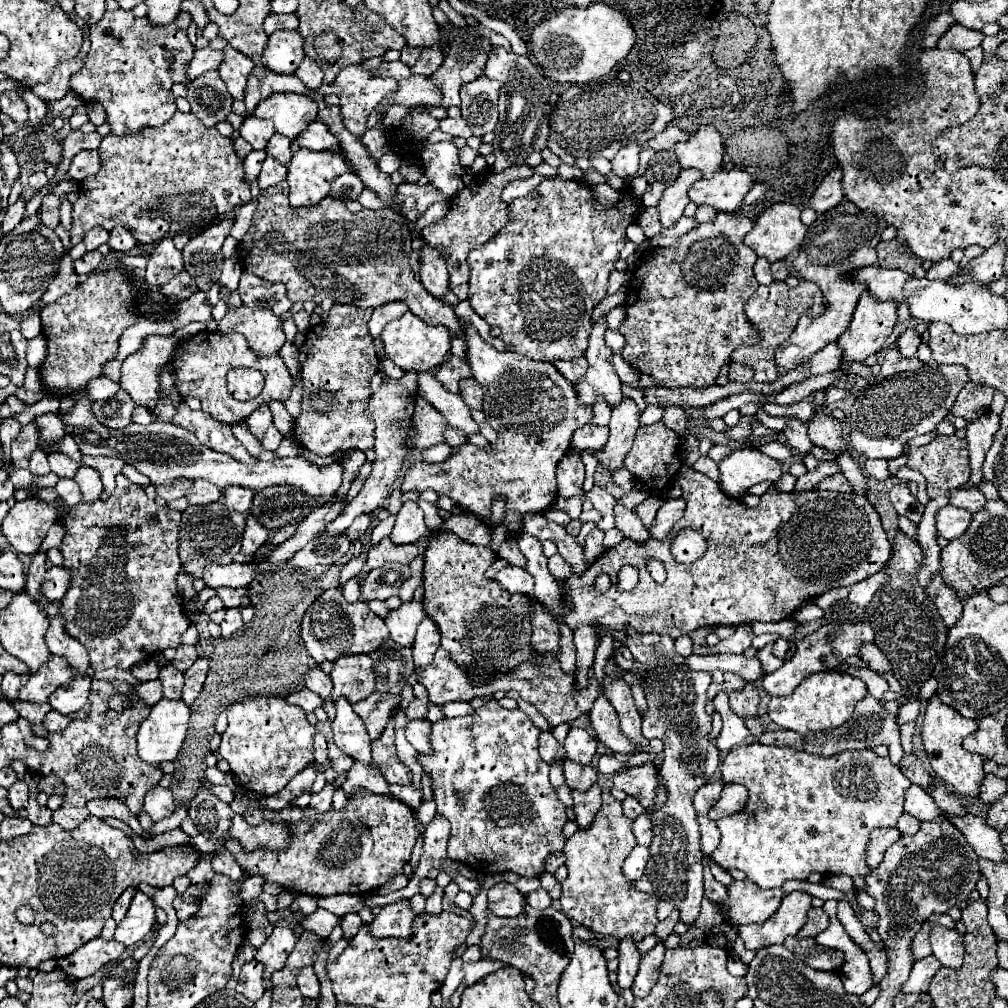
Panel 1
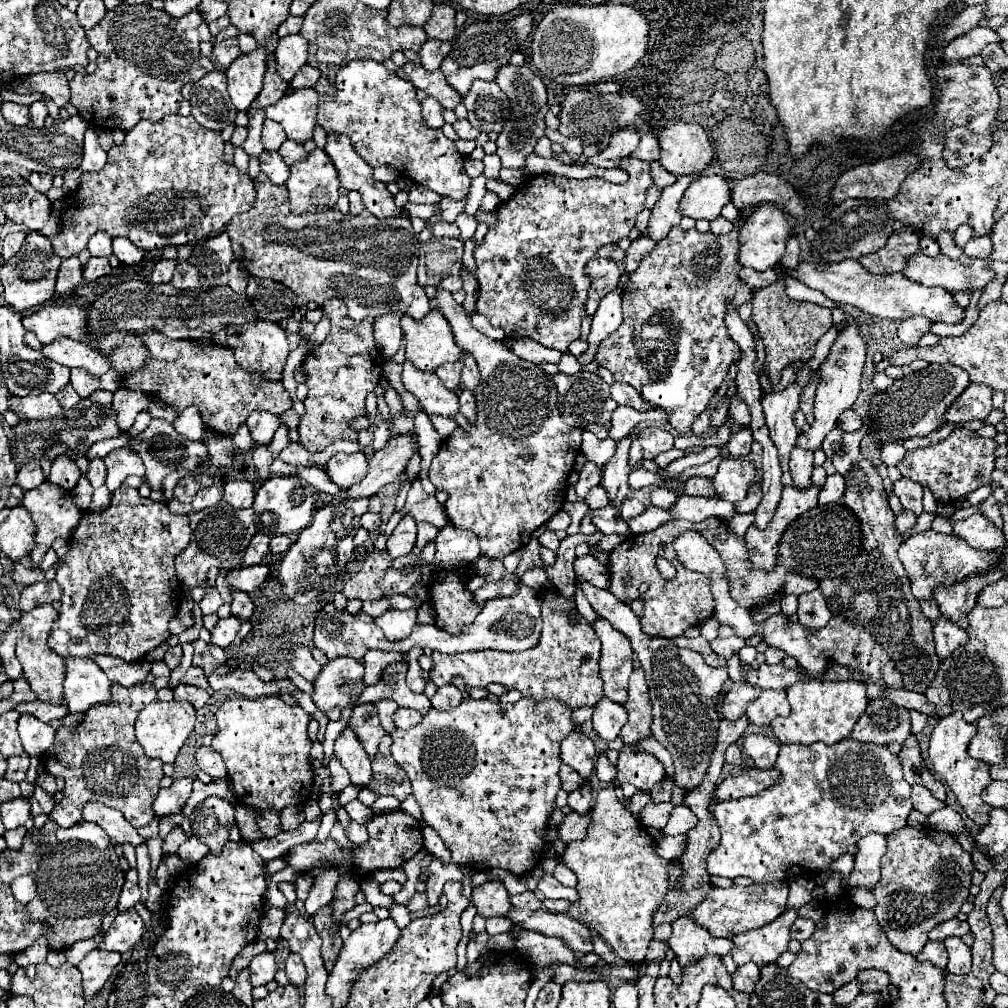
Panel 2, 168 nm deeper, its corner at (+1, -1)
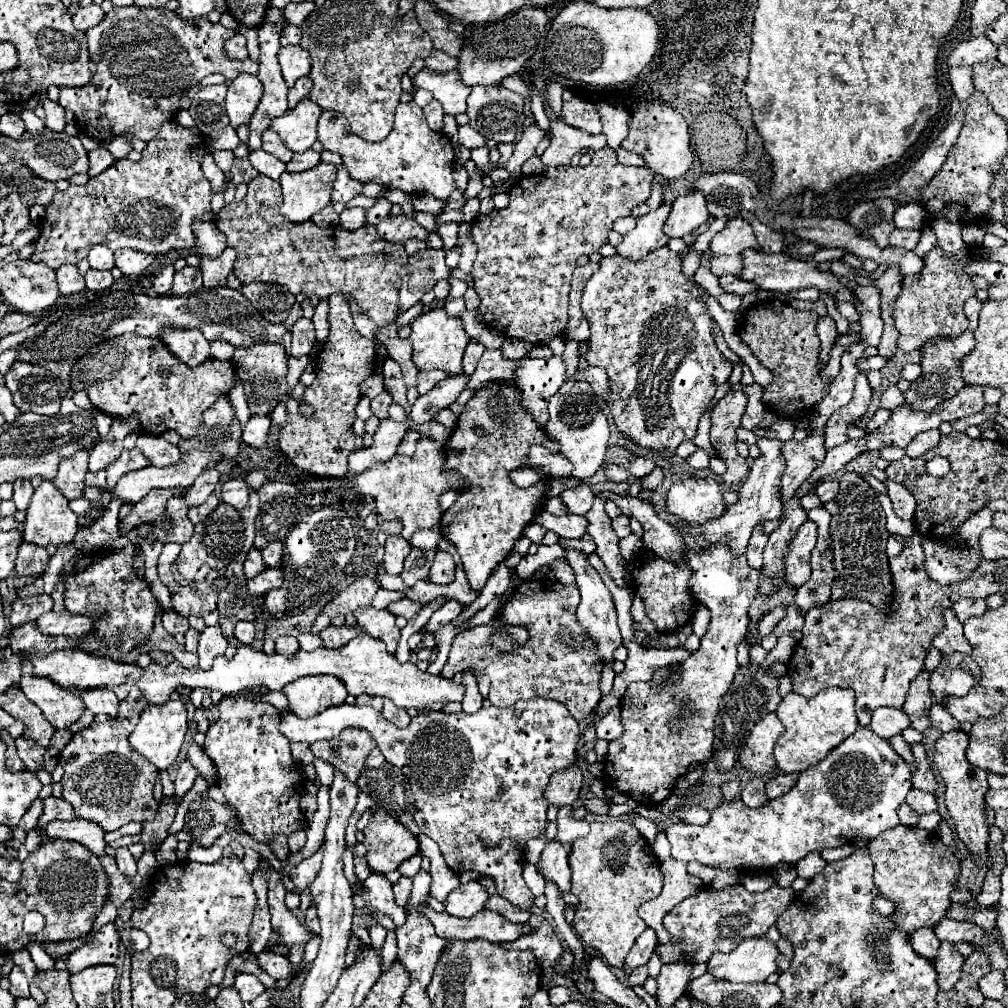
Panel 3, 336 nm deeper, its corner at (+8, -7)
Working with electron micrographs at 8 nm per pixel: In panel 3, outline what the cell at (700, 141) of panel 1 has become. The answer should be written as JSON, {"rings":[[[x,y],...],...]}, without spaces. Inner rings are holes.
{"rings":[[[648,105],[638,109],[630,119],[630,133],[624,139],[622,147],[628,151],[634,151],[644,157],[646,165],[666,177],[666,179],[682,179],[692,163],[694,163],[694,151],[690,143],[690,129],[686,113],[680,113],[678,105]]]}

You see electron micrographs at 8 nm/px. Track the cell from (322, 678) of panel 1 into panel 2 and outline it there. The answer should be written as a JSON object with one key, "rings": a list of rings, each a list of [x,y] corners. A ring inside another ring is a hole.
{"rings":[[[295,645],[295,647],[293,647],[291,665],[293,665],[293,669],[295,669],[301,677],[305,677],[309,683],[315,681],[315,677],[317,677],[319,671],[321,671],[321,665],[313,659],[311,651],[309,651],[305,645]]]}

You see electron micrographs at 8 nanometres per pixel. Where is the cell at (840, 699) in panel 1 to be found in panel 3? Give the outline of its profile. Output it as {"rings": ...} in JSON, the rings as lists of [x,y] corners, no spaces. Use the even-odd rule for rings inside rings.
{"rings":[[[824,689],[810,699],[792,691],[782,699],[776,715],[786,727],[784,735],[774,745],[774,759],[784,773],[800,773],[812,763],[822,761],[834,747],[858,729],[852,689]]]}

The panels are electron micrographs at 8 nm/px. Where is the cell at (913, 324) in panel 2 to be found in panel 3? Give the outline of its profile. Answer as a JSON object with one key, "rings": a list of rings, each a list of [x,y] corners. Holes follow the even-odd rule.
{"rings":[[[968,247],[968,253],[960,259],[944,257],[940,249],[932,249],[924,261],[924,275],[920,279],[904,279],[902,291],[896,299],[894,307],[894,321],[896,329],[900,331],[900,337],[896,341],[898,349],[902,351],[916,351],[920,349],[928,339],[934,337],[958,337],[968,329],[968,319],[964,315],[964,301],[972,297],[978,289],[986,289],[988,283],[984,279],[968,277],[968,275],[956,275],[956,271],[948,271],[948,263],[964,263],[964,259],[978,257],[976,247]]]}

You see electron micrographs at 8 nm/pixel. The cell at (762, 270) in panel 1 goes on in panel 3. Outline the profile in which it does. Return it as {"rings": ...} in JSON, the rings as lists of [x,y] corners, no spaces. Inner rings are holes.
{"rings":[[[726,275],[726,277],[720,277],[720,287],[728,293],[736,293],[736,295],[748,295],[748,293],[754,293],[758,287],[756,283],[752,281],[744,281],[740,277],[732,277],[732,275]]]}

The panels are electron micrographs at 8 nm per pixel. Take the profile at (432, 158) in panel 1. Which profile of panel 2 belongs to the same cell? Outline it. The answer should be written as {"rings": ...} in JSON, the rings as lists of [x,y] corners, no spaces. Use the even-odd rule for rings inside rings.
{"rings":[[[349,61],[337,73],[337,93],[319,95],[319,113],[317,123],[325,129],[325,133],[345,133],[353,149],[363,157],[367,165],[391,165],[401,175],[411,179],[417,185],[423,185],[441,197],[463,199],[469,193],[471,179],[463,171],[463,157],[457,153],[455,143],[443,135],[439,129],[427,127],[421,117],[421,101],[417,99],[415,87],[397,77],[393,71],[385,69],[383,63],[375,61]]]}

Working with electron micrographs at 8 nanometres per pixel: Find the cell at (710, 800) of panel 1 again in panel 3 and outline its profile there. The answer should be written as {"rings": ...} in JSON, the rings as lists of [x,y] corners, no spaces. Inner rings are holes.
{"rings":[[[778,773],[772,775],[766,783],[766,797],[774,799],[780,797],[784,793],[788,793],[792,789],[792,783],[796,783],[796,775],[794,773]]]}

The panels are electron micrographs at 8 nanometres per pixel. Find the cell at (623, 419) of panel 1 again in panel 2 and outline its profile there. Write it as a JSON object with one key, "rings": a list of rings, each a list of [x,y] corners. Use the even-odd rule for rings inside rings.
{"rings":[[[625,437],[621,441],[617,441],[617,451],[615,455],[603,465],[603,489],[607,491],[609,497],[609,505],[613,505],[615,509],[619,509],[621,501],[627,499],[629,493],[629,485],[627,485],[627,477],[629,477],[629,445],[631,439]]]}

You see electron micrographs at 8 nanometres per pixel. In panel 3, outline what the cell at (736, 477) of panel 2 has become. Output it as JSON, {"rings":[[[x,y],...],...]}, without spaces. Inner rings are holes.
{"rings":[[[688,477],[676,481],[666,497],[666,507],[676,521],[700,525],[726,511],[722,487],[714,477]]]}

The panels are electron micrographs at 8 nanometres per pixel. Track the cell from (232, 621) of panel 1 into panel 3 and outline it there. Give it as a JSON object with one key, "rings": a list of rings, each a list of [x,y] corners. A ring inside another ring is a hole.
{"rings":[[[214,625],[214,627],[206,627],[202,633],[200,633],[200,643],[198,643],[198,655],[200,655],[200,667],[202,669],[208,669],[212,667],[212,661],[214,657],[218,655],[224,655],[228,647],[228,639],[224,637],[220,625]]]}

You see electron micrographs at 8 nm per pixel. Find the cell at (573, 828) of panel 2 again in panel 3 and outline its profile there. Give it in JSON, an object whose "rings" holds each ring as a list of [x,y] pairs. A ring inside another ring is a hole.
{"rings":[[[552,839],[546,843],[538,863],[538,871],[546,879],[552,879],[558,885],[560,893],[570,891],[570,869],[568,869],[570,851],[572,843],[562,843],[558,839]]]}

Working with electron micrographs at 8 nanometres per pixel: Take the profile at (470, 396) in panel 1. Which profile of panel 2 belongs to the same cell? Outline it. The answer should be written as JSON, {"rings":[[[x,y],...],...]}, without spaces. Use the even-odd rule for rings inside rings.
{"rings":[[[469,353],[463,355],[463,363],[465,363],[465,367],[463,367],[463,373],[461,373],[461,381],[465,383],[465,387],[467,387],[469,391],[473,391],[473,389],[477,389],[477,383],[479,383],[477,363],[471,359]]]}

